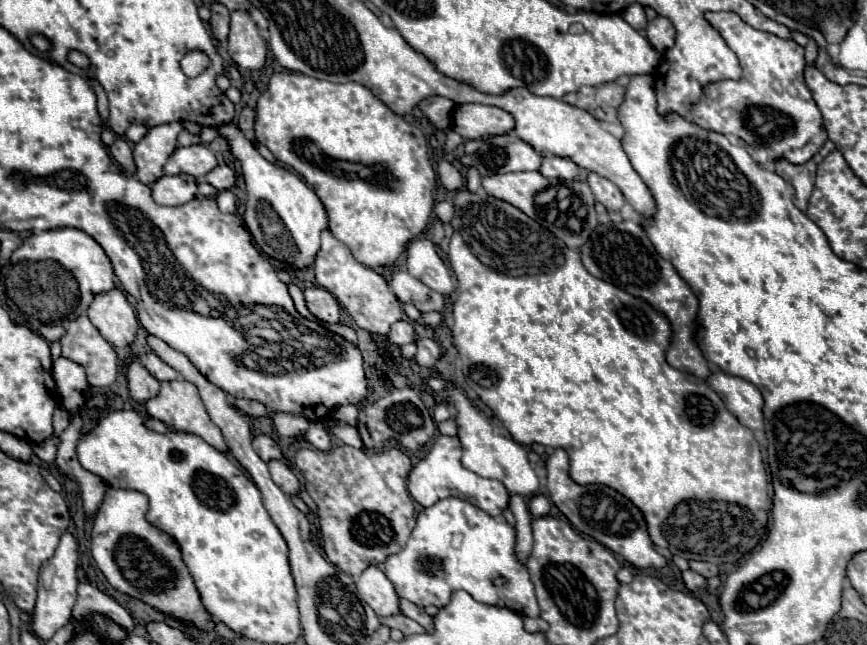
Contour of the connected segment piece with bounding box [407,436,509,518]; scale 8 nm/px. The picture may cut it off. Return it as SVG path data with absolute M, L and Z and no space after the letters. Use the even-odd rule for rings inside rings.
M439 436L435 440L431 452L411 470L409 480L407 480L407 492L411 494L411 498L415 502L419 502L425 508L435 504L441 498L455 496L455 498L461 498L461 500L475 504L477 508L481 508L483 512L487 512L493 518L501 516L509 504L509 494L501 482L481 478L481 476L477 476L471 470L465 470L461 466L461 442L457 436L453 436L453 438ZM417 480L421 480L421 488L417 488Z

